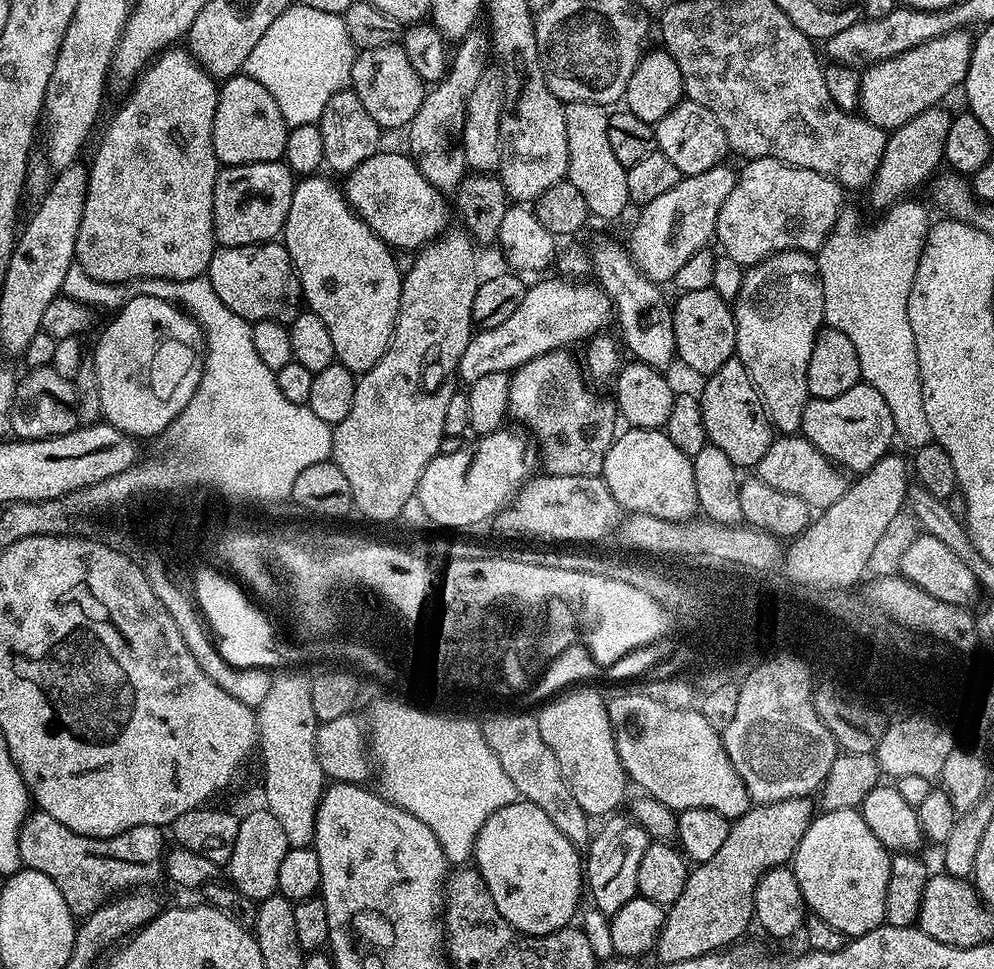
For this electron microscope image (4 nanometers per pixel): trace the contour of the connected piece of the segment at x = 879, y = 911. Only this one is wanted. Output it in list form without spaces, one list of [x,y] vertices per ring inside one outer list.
[[[856,808],[821,811],[806,830],[790,867],[804,895],[804,903],[811,915],[822,922],[830,922],[845,938],[855,938],[885,923],[886,886],[890,882],[892,856],[888,849],[874,838],[874,830],[866,826],[863,815]]]

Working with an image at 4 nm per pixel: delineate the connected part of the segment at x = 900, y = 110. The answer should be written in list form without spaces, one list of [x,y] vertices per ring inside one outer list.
[[[968,30],[947,32],[945,36],[922,42],[894,58],[867,65],[860,78],[859,111],[874,126],[891,130],[900,128],[922,110],[937,107],[943,96],[959,89],[968,76],[974,47],[973,33]]]

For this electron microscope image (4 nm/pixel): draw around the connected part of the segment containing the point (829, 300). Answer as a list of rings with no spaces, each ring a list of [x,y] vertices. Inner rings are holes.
[[[912,198],[905,199],[903,202],[897,202],[883,213],[884,216],[877,222],[873,228],[863,228],[860,225],[860,216],[856,212],[841,211],[840,216],[836,219],[836,224],[832,227],[832,232],[826,238],[826,242],[822,245],[819,252],[815,253],[816,265],[820,271],[820,281],[824,287],[824,324],[837,328],[842,334],[846,334],[846,338],[850,338],[850,342],[854,342],[854,350],[858,354],[858,362],[860,363],[860,379],[865,384],[874,386],[874,390],[878,390],[878,394],[882,394],[882,399],[886,401],[886,406],[890,409],[890,418],[894,418],[894,426],[896,427],[896,436],[904,439],[912,450],[933,443],[932,431],[930,425],[926,422],[926,409],[922,407],[922,378],[919,374],[918,351],[915,350],[914,333],[910,326],[910,317],[907,314],[907,300],[910,298],[910,290],[914,285],[915,271],[918,270],[919,258],[923,252],[924,243],[927,240],[928,229],[930,227],[930,219],[928,220],[928,212],[920,204],[915,204]]]

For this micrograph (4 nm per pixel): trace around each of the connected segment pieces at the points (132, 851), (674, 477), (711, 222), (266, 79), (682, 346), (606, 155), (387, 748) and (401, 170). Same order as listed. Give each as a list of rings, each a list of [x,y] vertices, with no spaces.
[[[36,810],[20,828],[20,863],[25,868],[33,868],[46,874],[46,878],[50,878],[50,882],[54,882],[54,886],[62,890],[62,898],[66,898],[66,906],[72,911],[73,917],[86,918],[113,899],[112,888],[132,890],[137,886],[147,885],[148,879],[156,871],[161,871],[166,855],[166,843],[164,844],[164,836],[160,832],[163,831],[157,825],[147,824],[127,828],[122,834],[112,836],[108,840],[96,840],[92,836],[81,836],[80,833],[62,826],[58,818],[50,818],[50,814]]]
[[[654,428],[621,431],[604,455],[602,478],[621,509],[629,513],[641,512],[673,522],[687,522],[697,515],[692,457],[682,454],[682,450],[670,442],[667,431]]]
[[[727,163],[717,164],[715,168],[702,174],[685,176],[674,190],[666,190],[654,198],[654,202],[639,209],[640,217],[632,228],[632,241],[626,244],[633,264],[657,286],[675,281],[678,270],[694,254],[705,251],[716,235],[716,219],[726,194],[734,190],[737,173],[728,169]]]
[[[296,2],[291,8],[278,14],[274,22],[270,22],[270,30],[266,30],[262,38],[258,38],[258,46],[250,50],[246,72],[262,86],[266,86],[266,90],[270,90],[274,102],[278,102],[278,110],[282,110],[288,125],[316,124],[322,110],[326,110],[326,102],[330,102],[334,94],[349,87],[353,61],[354,45],[350,34],[346,34],[343,15],[335,16],[326,10],[314,10],[314,6]]]
[[[713,287],[680,292],[677,297],[670,317],[676,343],[675,355],[691,369],[709,377],[714,370],[718,370],[718,366],[736,356],[736,318],[733,305],[722,299]]]
[[[574,100],[565,107],[566,114],[566,134],[568,135],[568,174],[566,177],[567,183],[578,186],[582,198],[586,198],[589,213],[593,217],[601,216],[604,220],[612,220],[615,216],[620,216],[624,212],[624,207],[629,207],[630,201],[628,199],[628,169],[622,166],[622,162],[618,162],[618,154],[614,154],[614,146],[610,142],[610,134],[608,133],[608,118],[610,115],[609,109],[602,104],[591,104],[588,100]]]
[[[396,700],[376,704],[372,708],[370,760],[374,765],[374,776],[380,779],[379,795],[428,826],[444,847],[444,855],[456,866],[473,859],[476,835],[482,830],[486,818],[518,800],[514,782],[487,744],[481,725],[460,716],[439,716],[436,712],[423,712]]]
[[[381,150],[366,158],[366,162],[347,173],[346,192],[356,215],[372,227],[379,240],[393,249],[419,250],[441,235],[445,227],[445,197],[425,178],[422,170],[418,170],[411,155],[401,152]]]

